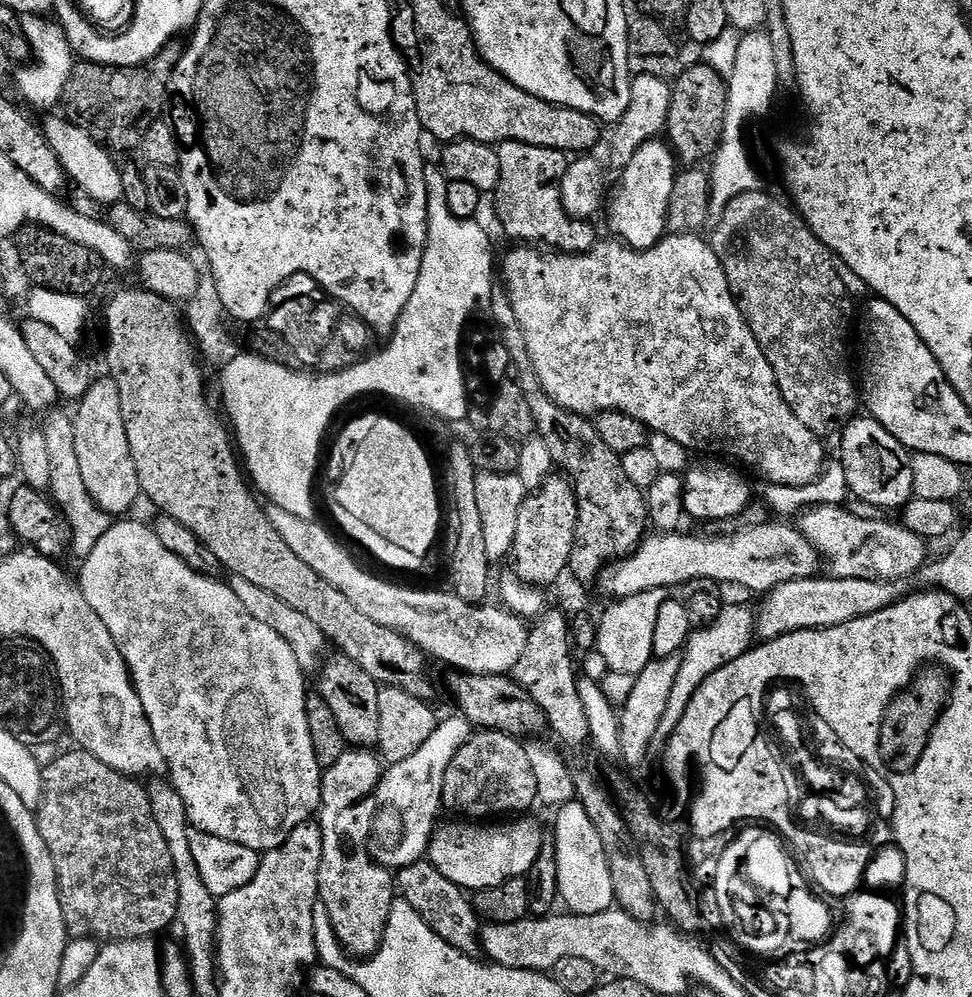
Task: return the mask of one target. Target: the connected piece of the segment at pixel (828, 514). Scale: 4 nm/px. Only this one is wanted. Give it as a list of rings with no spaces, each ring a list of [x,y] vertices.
[[[844,506],[823,507],[810,509],[801,518],[798,531],[812,544],[835,579],[900,582],[903,576],[912,576],[923,566],[929,545],[918,534],[906,530],[903,523],[887,524],[884,520],[851,516]]]

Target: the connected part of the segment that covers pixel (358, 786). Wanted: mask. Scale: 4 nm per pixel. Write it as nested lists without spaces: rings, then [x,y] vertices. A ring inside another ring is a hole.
[[[346,750],[329,765],[321,775],[322,784],[322,810],[318,823],[322,834],[322,854],[320,855],[319,872],[316,875],[317,897],[322,908],[331,915],[330,922],[339,942],[356,958],[367,958],[375,955],[379,949],[384,927],[389,914],[390,905],[394,899],[394,888],[388,884],[383,884],[386,876],[372,864],[370,852],[367,849],[370,840],[372,824],[368,820],[340,820],[342,814],[354,807],[360,800],[375,793],[382,775],[381,761],[366,750]],[[346,846],[354,848],[355,852],[347,852]]]

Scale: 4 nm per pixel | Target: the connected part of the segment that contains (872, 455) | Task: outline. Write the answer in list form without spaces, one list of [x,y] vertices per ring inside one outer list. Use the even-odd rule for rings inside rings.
[[[852,418],[843,425],[840,436],[840,459],[838,464],[845,468],[848,479],[848,491],[853,497],[865,500],[872,508],[896,508],[903,509],[909,500],[913,499],[912,491],[912,469],[906,459],[905,449],[900,447],[900,443],[895,440],[884,427],[876,420],[863,418],[856,420]]]

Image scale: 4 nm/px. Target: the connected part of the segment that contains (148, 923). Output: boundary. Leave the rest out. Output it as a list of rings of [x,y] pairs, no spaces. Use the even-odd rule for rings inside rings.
[[[74,750],[60,754],[56,761],[43,767],[43,792],[40,798],[36,821],[38,830],[42,830],[42,839],[46,842],[46,850],[50,850],[50,858],[56,871],[56,899],[62,902],[62,918],[68,927],[68,935],[78,939],[92,939],[97,942],[123,942],[126,940],[142,940],[155,937],[155,932],[173,926],[179,910],[179,882],[172,865],[170,850],[166,839],[162,836],[158,824],[151,813],[151,802],[147,787],[143,783],[134,784],[127,775],[119,775],[105,765],[89,756],[87,752]]]

